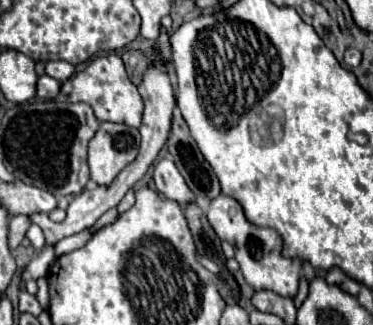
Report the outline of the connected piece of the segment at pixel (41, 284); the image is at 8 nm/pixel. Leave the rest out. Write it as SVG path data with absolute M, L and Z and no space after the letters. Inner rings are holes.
M43 277L43 279L37 280L38 292L37 299L41 304L42 308L47 309L49 307L49 285L47 279Z

